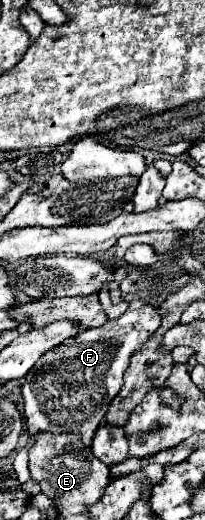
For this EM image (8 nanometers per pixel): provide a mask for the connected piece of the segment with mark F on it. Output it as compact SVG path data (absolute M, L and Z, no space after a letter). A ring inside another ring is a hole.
M132 300L122 316L108 320L100 328L84 330L76 338L64 342L64 346L44 354L44 358L40 358L40 362L26 374L22 386L30 440L40 432L72 432L90 448L94 432L102 424L110 402L120 392L122 376L132 352L144 346L160 326L160 320L162 318L156 308L140 300Z

